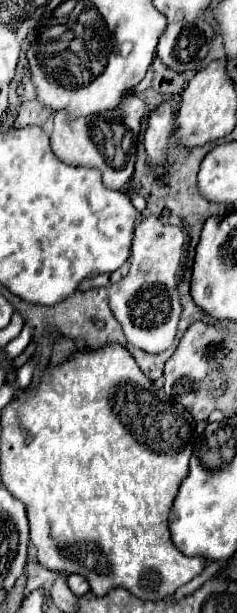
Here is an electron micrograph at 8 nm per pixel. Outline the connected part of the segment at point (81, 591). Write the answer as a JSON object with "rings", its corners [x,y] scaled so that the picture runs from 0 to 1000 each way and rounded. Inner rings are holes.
{"rings":[[[287,938],[287,958],[295,958],[295,964],[312,964],[321,974],[363,971],[371,961],[380,961],[371,948],[346,938]]]}

